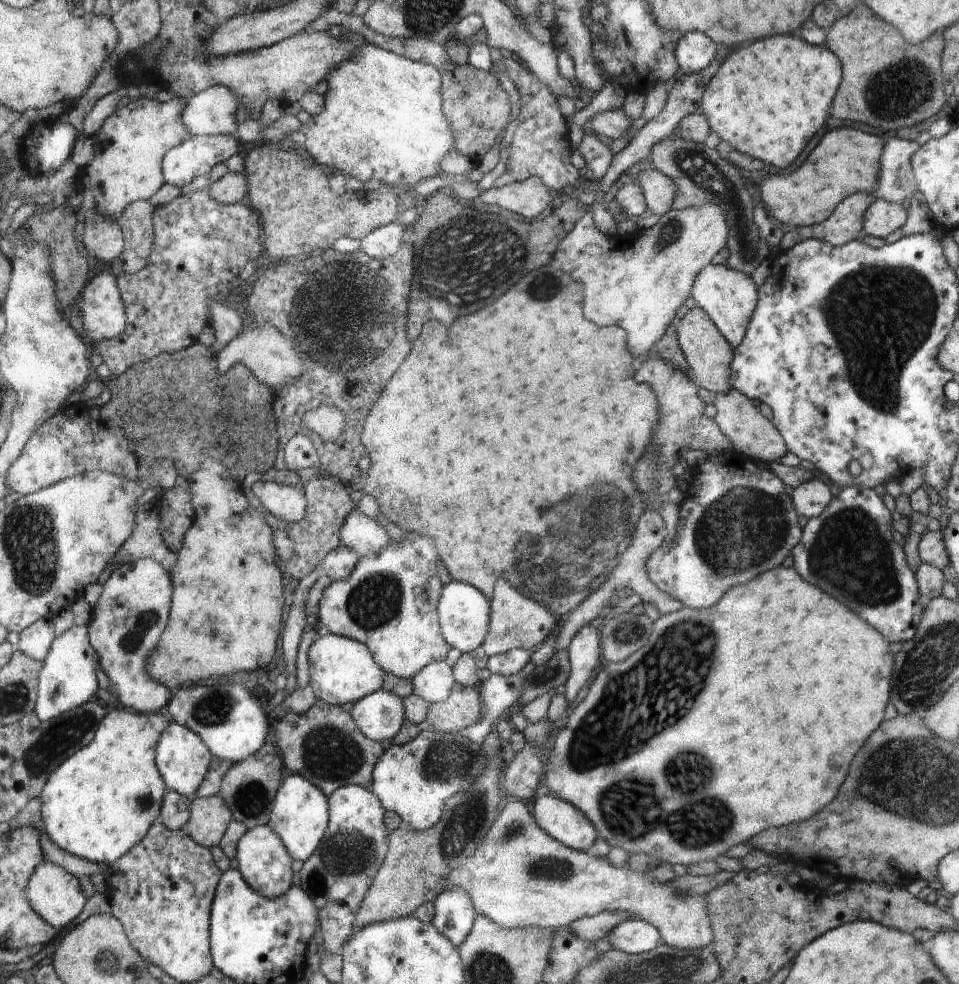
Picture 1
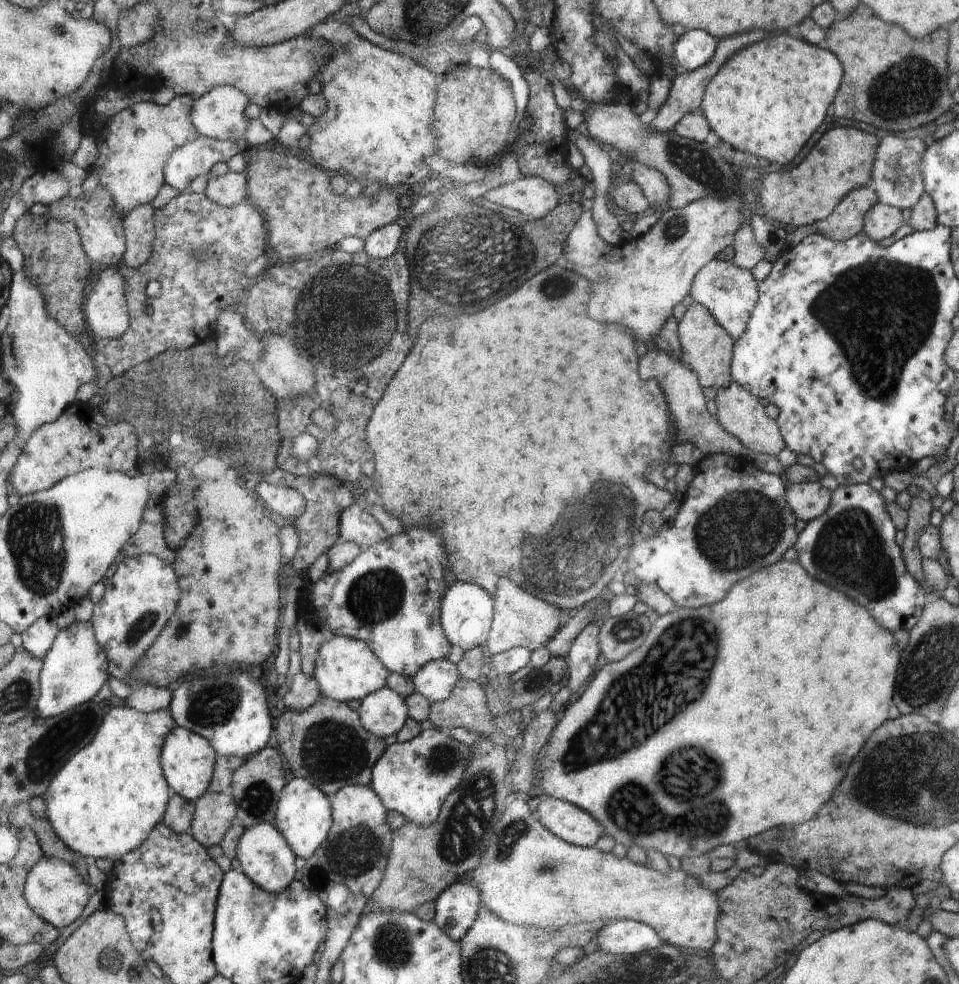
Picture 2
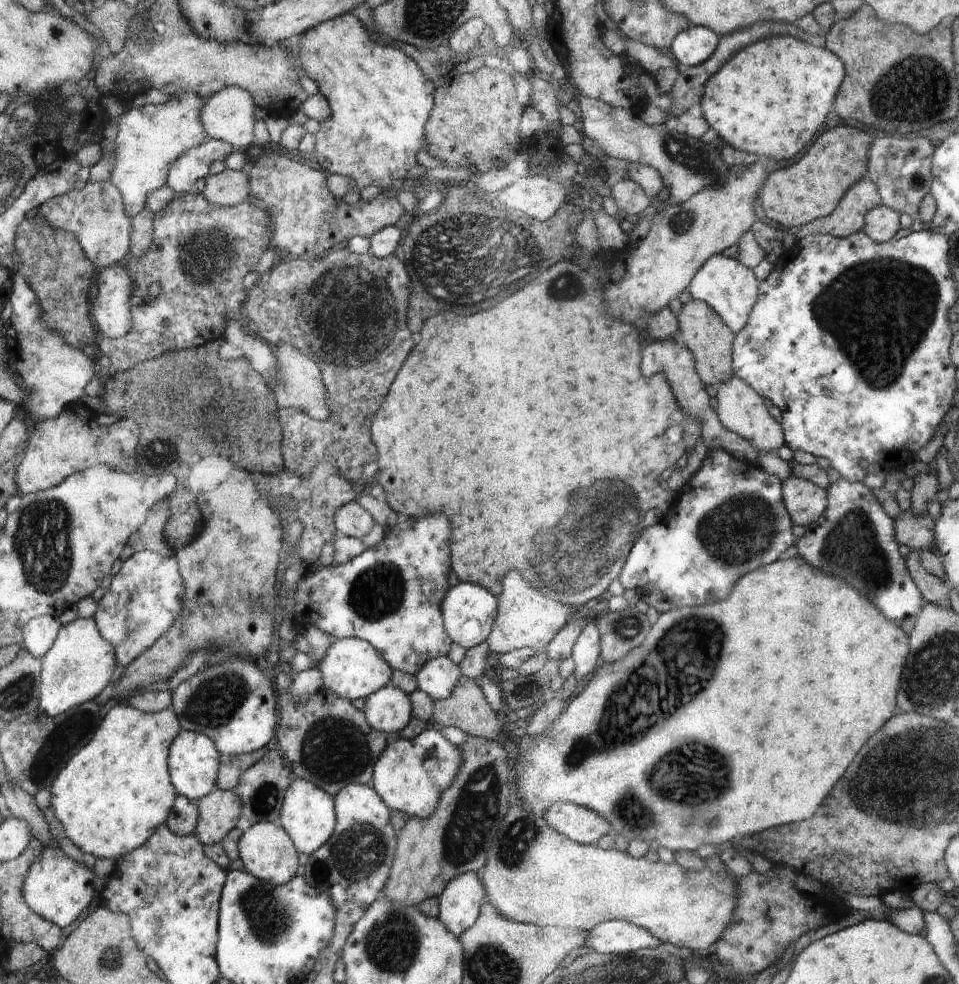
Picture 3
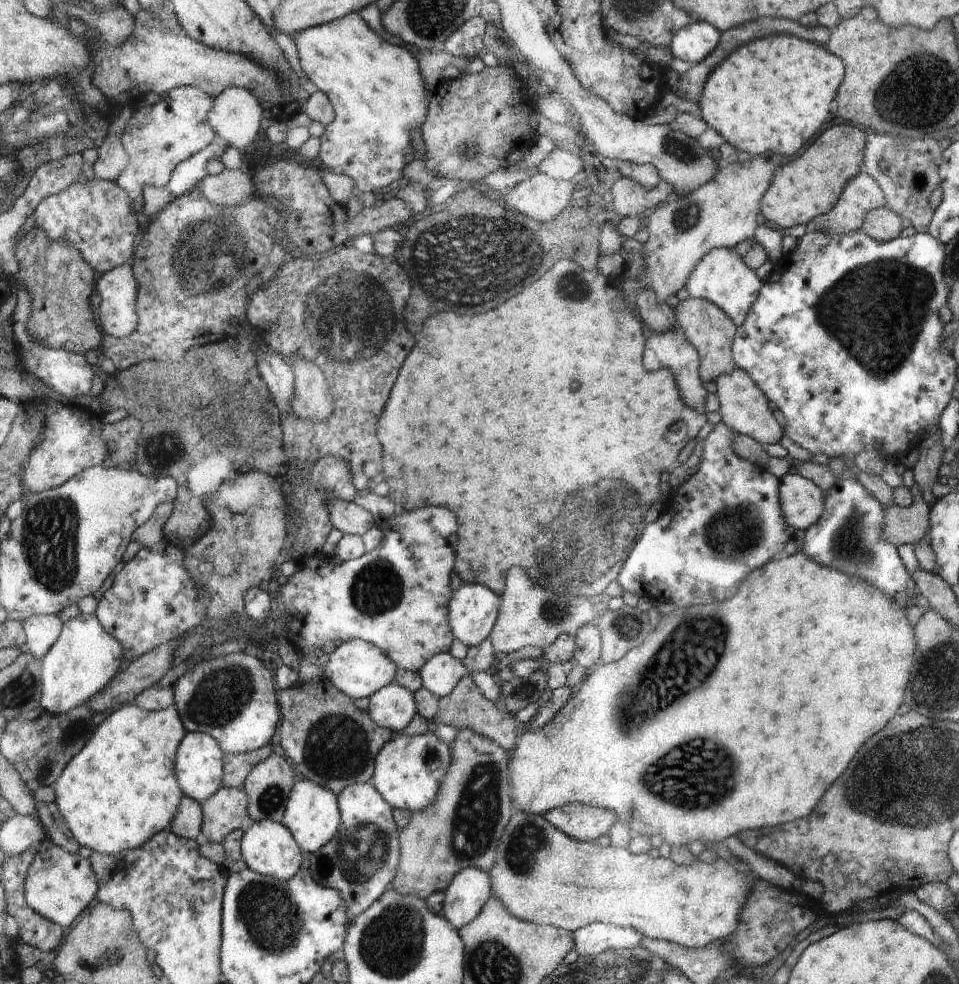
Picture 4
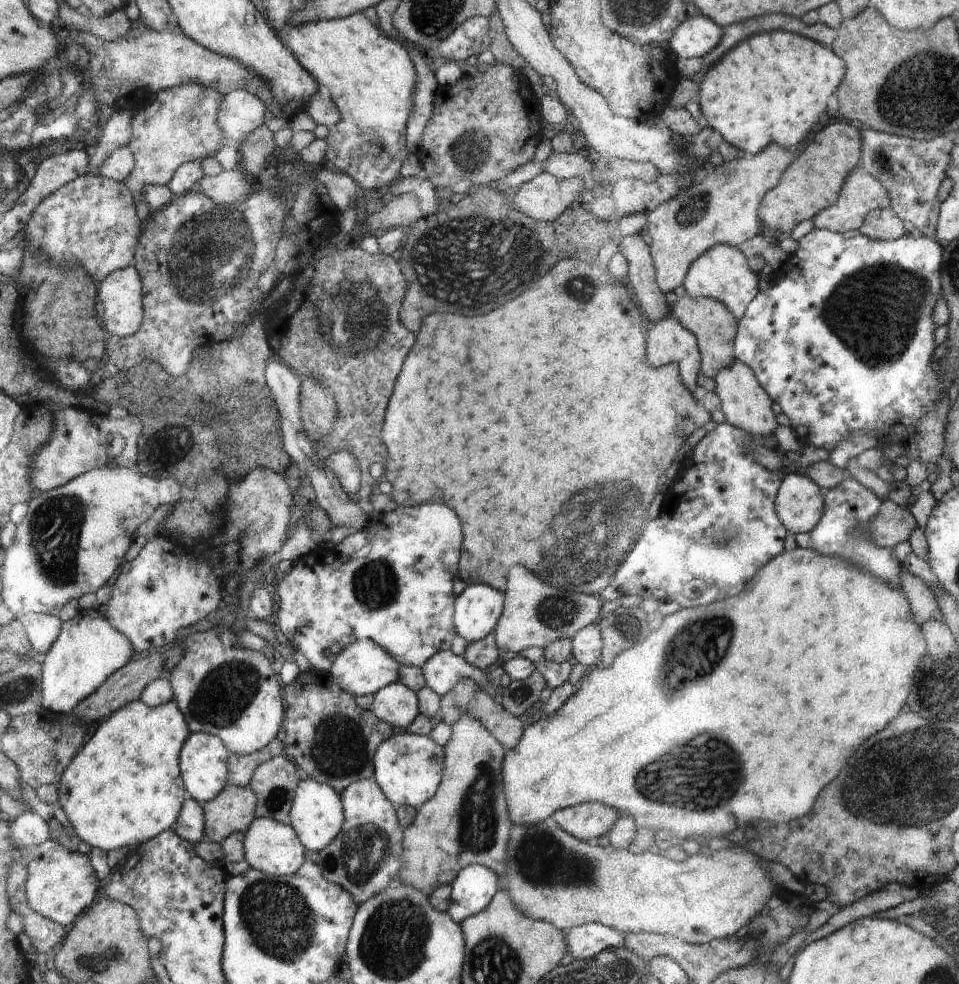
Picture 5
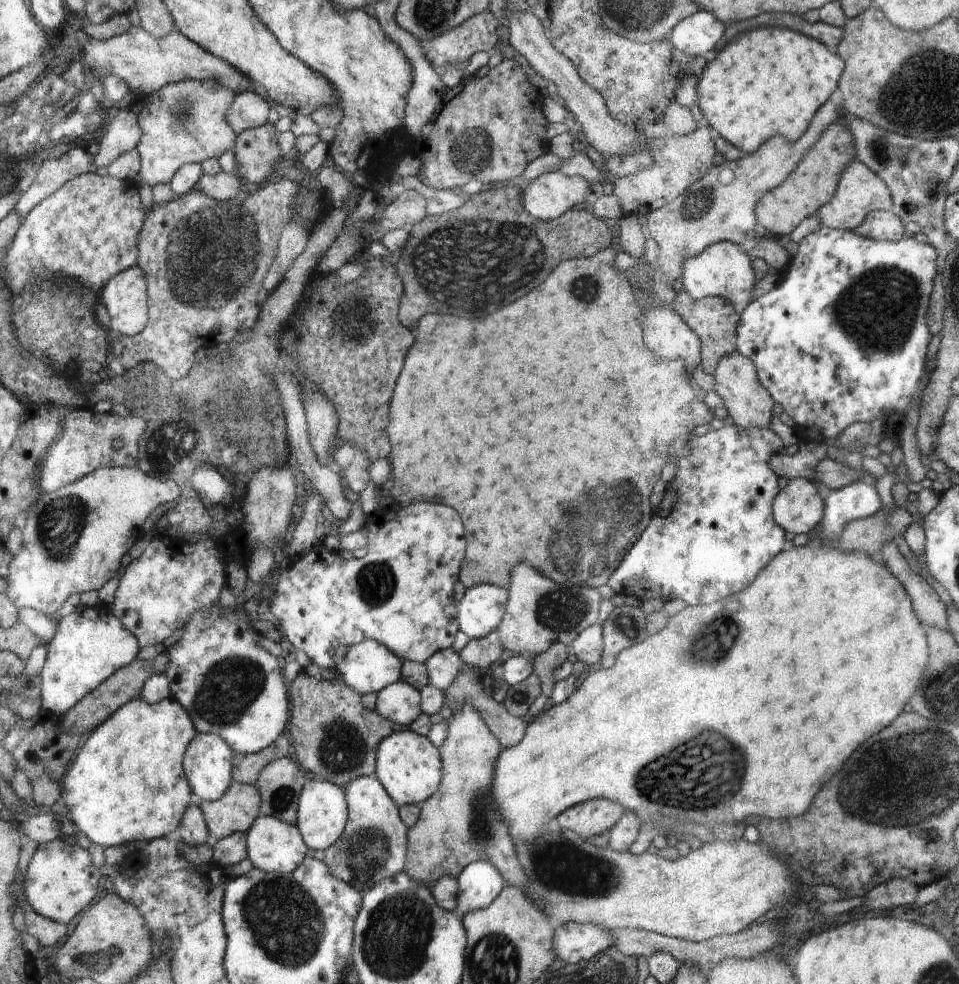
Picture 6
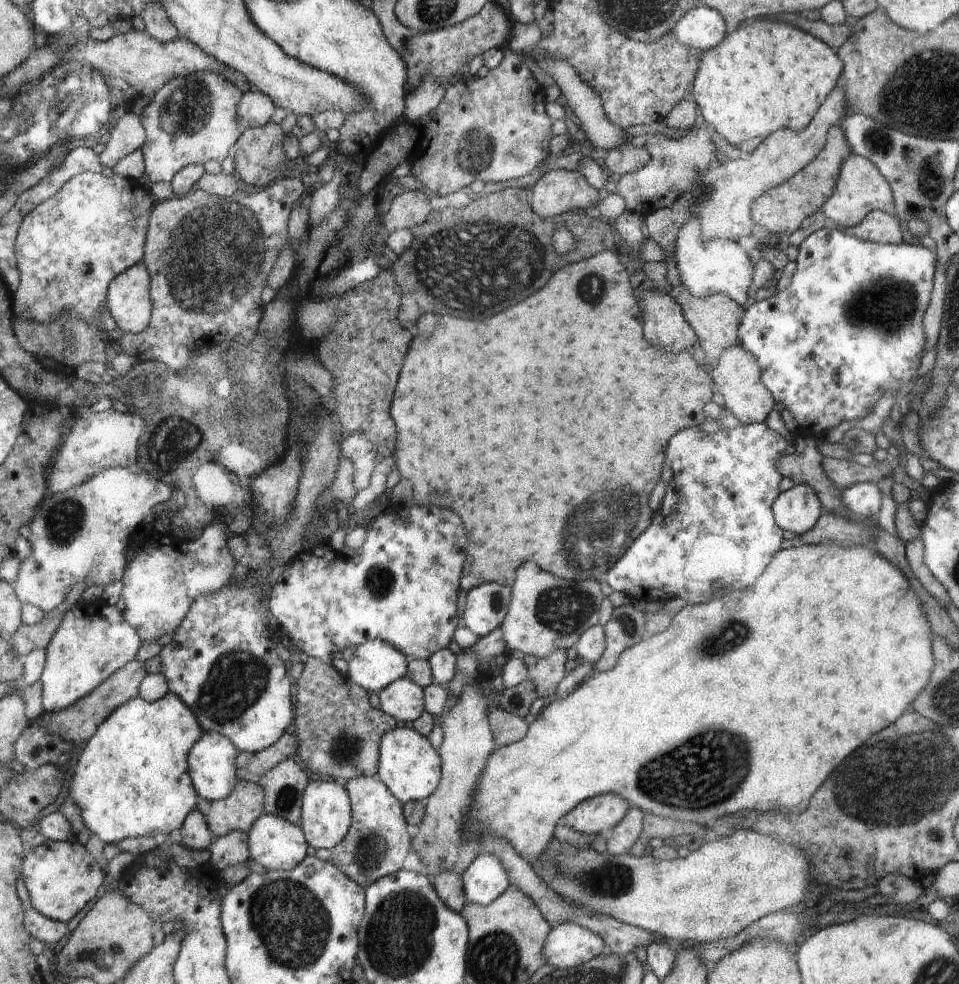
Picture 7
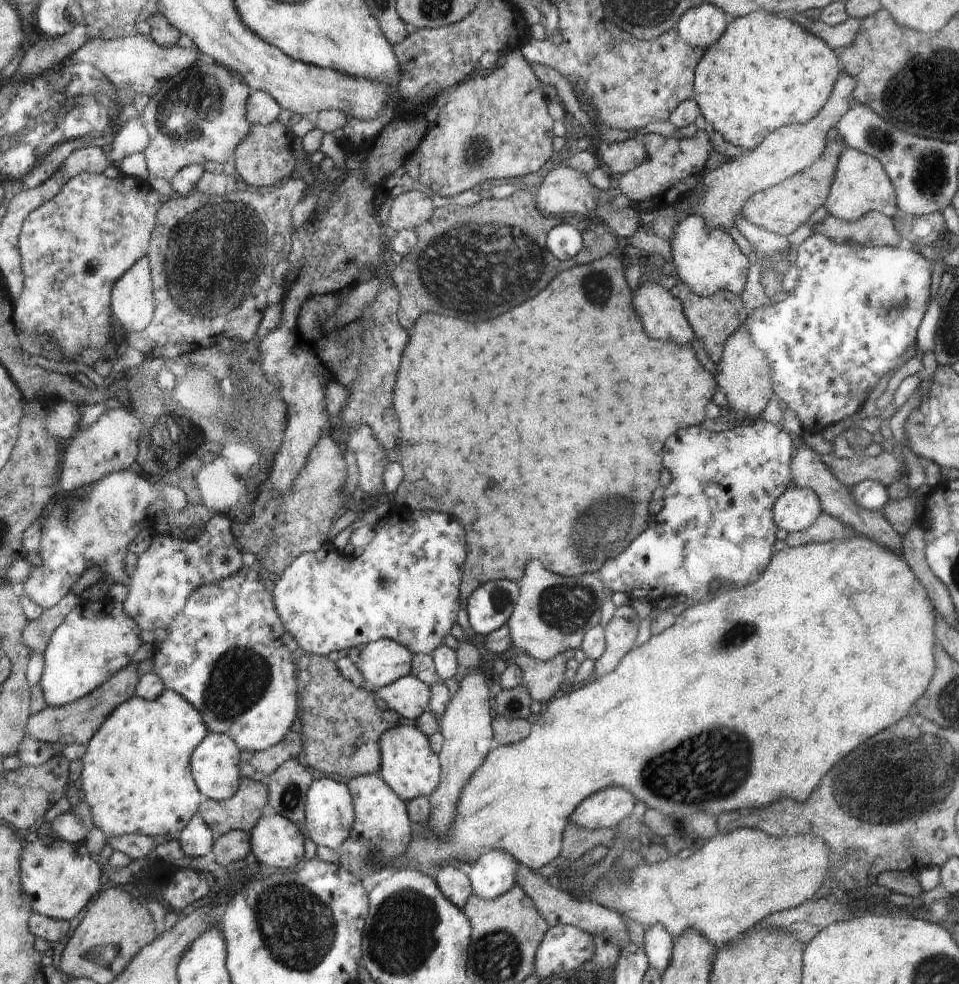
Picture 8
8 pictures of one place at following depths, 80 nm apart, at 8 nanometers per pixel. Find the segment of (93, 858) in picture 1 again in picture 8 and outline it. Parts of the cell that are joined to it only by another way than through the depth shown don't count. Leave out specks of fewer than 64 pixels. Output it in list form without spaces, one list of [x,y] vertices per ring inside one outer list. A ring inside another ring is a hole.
[[[166,688],[163,690],[163,693],[154,700],[149,701],[148,699],[137,696],[136,698],[132,698],[131,701],[124,702],[118,709],[115,709],[103,722],[99,732],[91,738],[87,752],[80,762],[80,767],[83,769],[80,777],[82,781],[82,794],[84,793],[82,796],[84,796],[84,800],[89,804],[90,808],[92,808],[94,825],[100,827],[101,832],[105,834],[106,838],[112,835],[141,834],[161,840],[163,835],[181,832],[182,829],[186,829],[203,802],[202,792],[200,792],[195,782],[194,774],[192,774],[191,758],[196,748],[204,741],[204,738],[206,738],[209,732],[210,730],[208,726],[205,725],[205,720],[201,712],[196,710],[196,707],[192,706],[192,703],[189,703],[183,695]]]

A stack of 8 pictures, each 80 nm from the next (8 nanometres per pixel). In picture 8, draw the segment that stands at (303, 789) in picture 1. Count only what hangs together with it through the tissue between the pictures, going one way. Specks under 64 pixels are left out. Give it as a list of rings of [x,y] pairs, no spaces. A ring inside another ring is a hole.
[[[330,778],[316,779],[307,793],[306,821],[305,833],[316,846],[326,846],[338,851],[339,846],[351,836],[355,822],[354,798],[346,784]]]

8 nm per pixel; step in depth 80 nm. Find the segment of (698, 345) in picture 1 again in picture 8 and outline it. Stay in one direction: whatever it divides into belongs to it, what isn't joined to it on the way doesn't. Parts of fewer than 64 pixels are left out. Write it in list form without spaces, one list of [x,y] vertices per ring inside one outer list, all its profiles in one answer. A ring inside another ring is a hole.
[[[679,280],[671,288],[671,293],[683,303],[683,309],[687,315],[688,322],[695,329],[696,338],[704,342],[708,356],[712,362],[718,364],[723,353],[723,346],[731,334],[734,334],[742,325],[750,313],[741,297],[727,290],[719,290],[713,295],[703,297],[697,295],[685,282]]]

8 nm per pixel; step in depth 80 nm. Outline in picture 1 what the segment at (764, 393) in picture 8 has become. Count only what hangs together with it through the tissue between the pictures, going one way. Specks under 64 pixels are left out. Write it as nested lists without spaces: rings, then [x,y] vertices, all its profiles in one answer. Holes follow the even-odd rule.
[[[734,387],[725,393],[716,393],[715,404],[717,413],[715,421],[719,423],[719,429],[729,438],[735,450],[748,456],[752,460],[760,460],[766,464],[778,460],[786,452],[787,448],[774,423],[762,415],[759,407],[754,405],[751,398],[742,394]]]

